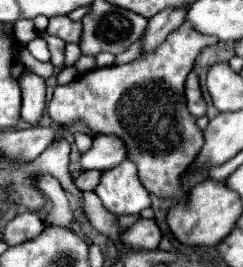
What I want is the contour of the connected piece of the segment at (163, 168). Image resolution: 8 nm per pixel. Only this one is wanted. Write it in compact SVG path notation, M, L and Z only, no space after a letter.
M185 20L175 32L167 36L167 40L151 54L143 54L141 58L121 64L121 66L109 66L109 68L95 68L71 84L57 86L53 92L53 98L49 102L49 116L57 124L67 124L75 120L83 120L95 134L113 134L119 136L127 150L129 150L129 160L135 162L139 170L139 180L141 184L151 190L151 194L159 198L179 198L183 194L181 190L181 180L183 174L187 174L189 166L195 162L201 146L203 146L203 132L197 128L195 118L187 112L185 100L183 100L183 80L193 68L193 62L197 54L211 44L217 44L217 36L207 36L201 34L193 28L189 20Z

